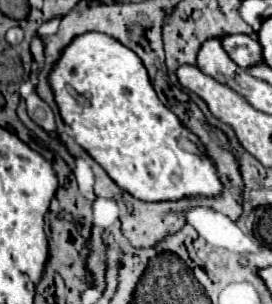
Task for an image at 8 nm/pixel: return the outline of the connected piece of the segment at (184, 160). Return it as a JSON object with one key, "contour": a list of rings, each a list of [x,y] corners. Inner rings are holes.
{"contour":[[[84,33],[80,37],[76,37],[76,41],[72,41],[72,45],[68,45],[68,49],[64,49],[60,61],[56,63],[54,71],[50,73],[50,83],[52,83],[52,89],[54,89],[54,97],[56,97],[56,103],[58,103],[58,109],[60,109],[60,115],[64,119],[66,125],[72,127],[74,131],[74,139],[106,169],[106,173],[116,181],[118,187],[126,189],[130,195],[134,195],[136,199],[142,199],[142,201],[150,201],[150,203],[158,203],[158,201],[178,201],[178,199],[184,199],[184,197],[192,197],[192,199],[200,199],[200,197],[218,197],[222,193],[222,181],[218,177],[218,169],[216,169],[216,163],[206,155],[200,139],[158,99],[152,83],[150,83],[150,77],[148,77],[148,71],[142,63],[142,59],[130,51],[128,47],[124,47],[120,41],[104,35],[104,33]]]}

